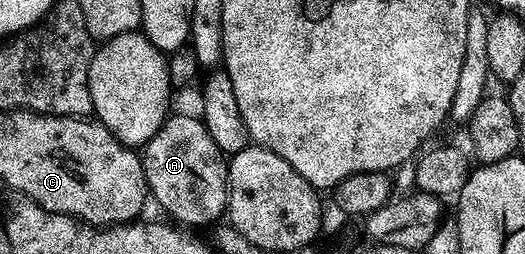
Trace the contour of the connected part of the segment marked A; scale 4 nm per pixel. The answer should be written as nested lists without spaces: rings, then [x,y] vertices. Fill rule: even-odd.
[[[169,115],[158,134],[142,148],[144,177],[151,199],[156,199],[173,216],[173,221],[181,220],[176,221],[181,225],[208,224],[223,217],[228,207],[225,153],[214,146],[214,138],[210,138],[203,119],[193,116]]]

